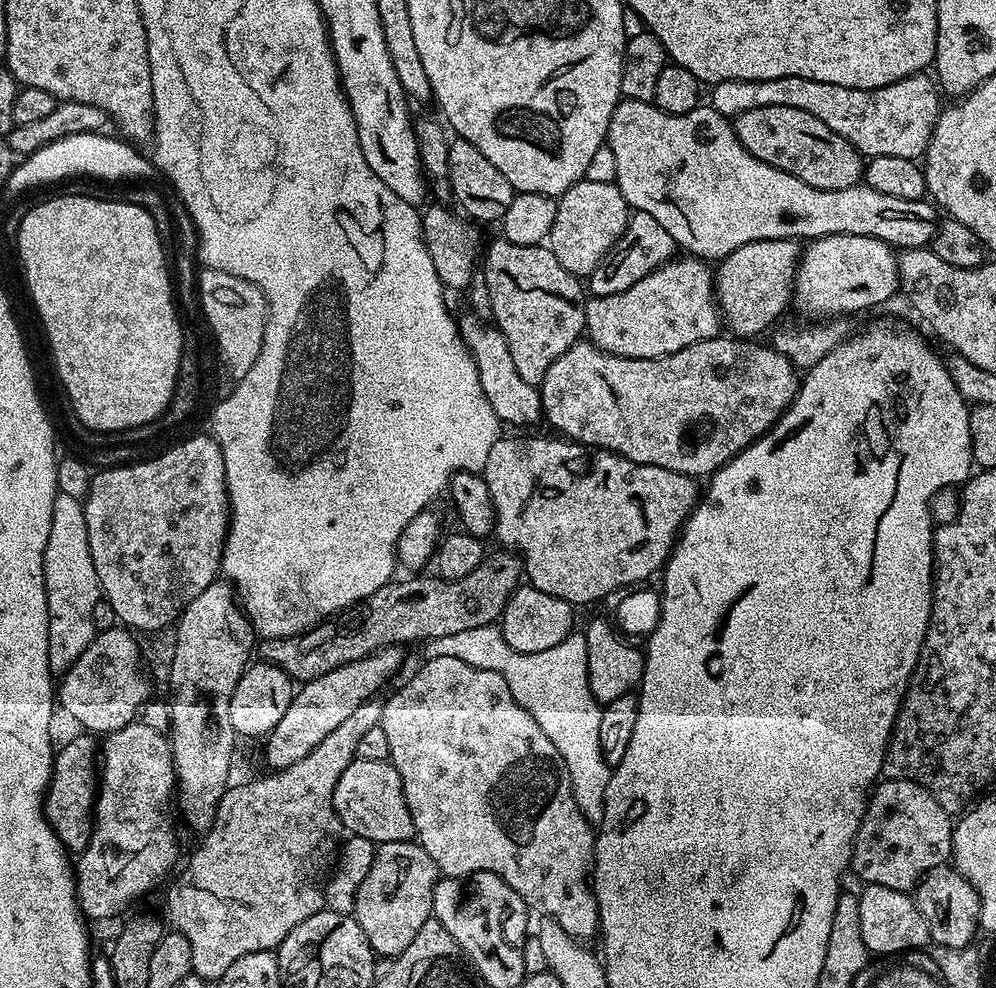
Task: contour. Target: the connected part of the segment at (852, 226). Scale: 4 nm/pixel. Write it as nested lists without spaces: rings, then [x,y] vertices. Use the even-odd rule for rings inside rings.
[[[621,99],[610,118],[606,142],[610,146],[610,150],[614,150],[614,159],[616,159],[618,169],[614,183],[618,186],[618,190],[622,190],[622,198],[626,198],[629,209],[650,214],[650,218],[655,218],[670,234],[670,238],[674,238],[676,245],[683,251],[684,248],[688,251],[685,253],[705,262],[719,262],[734,250],[738,250],[738,246],[746,246],[746,242],[758,242],[759,240],[811,242],[823,236],[854,234],[866,238],[878,238],[882,242],[892,245],[893,249],[903,250],[906,248],[927,248],[936,238],[938,208],[935,203],[929,202],[927,199],[911,200],[910,198],[894,198],[891,194],[878,194],[878,190],[869,188],[864,182],[850,186],[846,190],[818,190],[814,186],[810,186],[810,182],[802,182],[802,178],[794,178],[794,174],[786,174],[786,170],[778,170],[774,166],[754,158],[754,154],[750,154],[750,150],[746,150],[746,146],[742,146],[742,142],[738,142],[738,134],[733,121],[729,117],[715,112],[711,106],[701,106],[686,114],[670,114],[656,107],[655,103],[646,100]]]

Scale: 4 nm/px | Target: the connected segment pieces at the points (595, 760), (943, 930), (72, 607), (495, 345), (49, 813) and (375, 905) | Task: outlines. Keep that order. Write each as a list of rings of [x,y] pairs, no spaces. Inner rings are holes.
[[[488,624],[478,630],[462,630],[462,634],[450,634],[427,645],[429,657],[449,656],[482,670],[494,670],[506,678],[510,694],[542,726],[542,734],[554,742],[554,750],[562,754],[570,782],[574,790],[574,802],[588,823],[598,826],[604,813],[606,786],[612,777],[612,768],[602,758],[598,742],[598,722],[602,705],[590,690],[586,670],[586,638],[573,634],[558,646],[542,650],[538,654],[516,652],[506,642],[496,624]]]
[[[941,866],[927,872],[914,889],[914,899],[926,922],[933,945],[941,948],[967,948],[973,943],[972,939],[980,928],[980,899],[970,882],[957,874],[955,868]]]
[[[61,492],[54,498],[54,514],[50,514],[50,538],[44,551],[44,585],[48,603],[50,670],[54,674],[63,674],[96,637],[92,615],[96,604],[102,600],[102,593],[94,570],[94,558],[90,558],[84,505]]]
[[[468,310],[458,320],[460,337],[465,346],[472,351],[472,357],[478,370],[478,382],[482,382],[482,394],[486,394],[486,402],[490,402],[490,410],[499,418],[501,425],[513,424],[513,429],[520,430],[523,424],[541,423],[540,389],[537,385],[526,382],[518,374],[514,366],[514,358],[510,358],[510,346],[506,346],[506,338],[500,333],[495,323],[485,317]]]
[[[80,734],[73,740],[68,740],[64,745],[59,745],[52,762],[52,777],[48,783],[48,791],[44,793],[44,816],[48,824],[54,830],[54,834],[64,843],[69,853],[79,854],[88,849],[88,843],[92,837],[92,817],[96,802],[96,790],[98,787],[98,744],[91,735]]]
[[[395,840],[376,848],[370,872],[356,892],[354,915],[377,957],[383,958],[388,952],[388,928],[401,932],[404,938],[422,930],[422,922],[432,916],[434,886],[439,879],[441,874],[434,858],[418,842]]]

